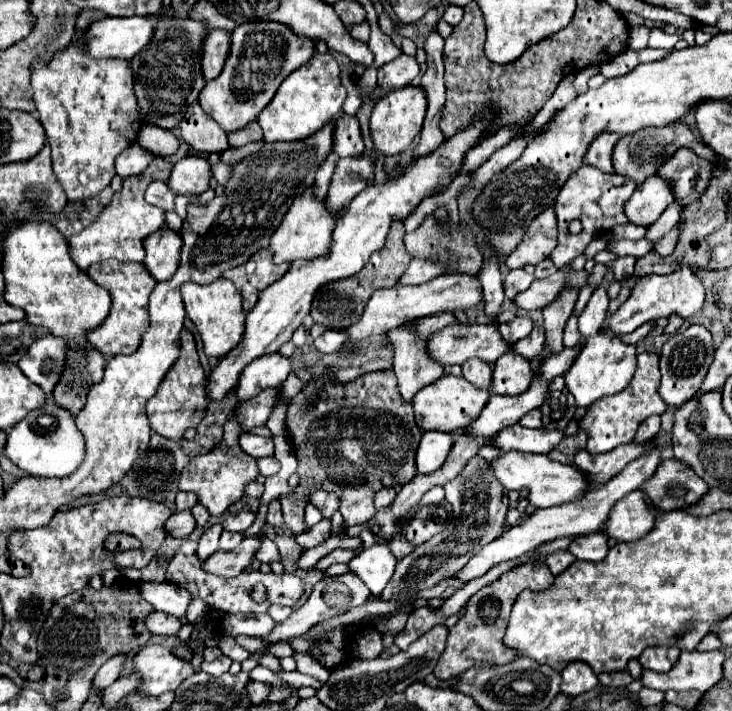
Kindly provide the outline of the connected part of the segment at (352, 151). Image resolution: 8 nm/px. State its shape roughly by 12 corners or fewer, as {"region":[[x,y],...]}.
{"region":[[342,115],[334,129],[334,153],[362,155],[358,119]]}

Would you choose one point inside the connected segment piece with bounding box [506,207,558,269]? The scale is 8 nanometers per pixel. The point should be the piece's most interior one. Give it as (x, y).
(541, 237)

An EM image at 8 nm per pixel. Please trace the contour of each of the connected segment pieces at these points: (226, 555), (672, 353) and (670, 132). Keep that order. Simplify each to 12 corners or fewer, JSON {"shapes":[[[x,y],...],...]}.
{"shapes":[[[246,537],[232,551],[216,551],[204,571],[220,577],[240,575],[266,537]],[[702,325],[660,353],[660,395],[676,407],[700,391],[714,359]],[[682,121],[620,137],[614,171],[638,185],[678,149],[714,161]]]}

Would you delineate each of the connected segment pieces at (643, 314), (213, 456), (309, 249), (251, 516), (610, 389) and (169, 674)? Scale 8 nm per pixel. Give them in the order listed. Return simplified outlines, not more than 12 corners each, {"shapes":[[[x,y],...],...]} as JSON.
{"shapes":[[[694,269],[646,275],[606,329],[628,335],[640,325],[702,309]],[[226,443],[192,457],[180,491],[222,515],[260,475],[256,459]],[[306,189],[274,231],[274,263],[328,253],[336,219]],[[236,511],[224,519],[226,531],[246,531],[254,511]],[[578,321],[588,345],[566,379],[576,405],[626,389],[636,345]],[[162,645],[134,657],[138,691],[162,695],[192,675],[190,663]]]}

